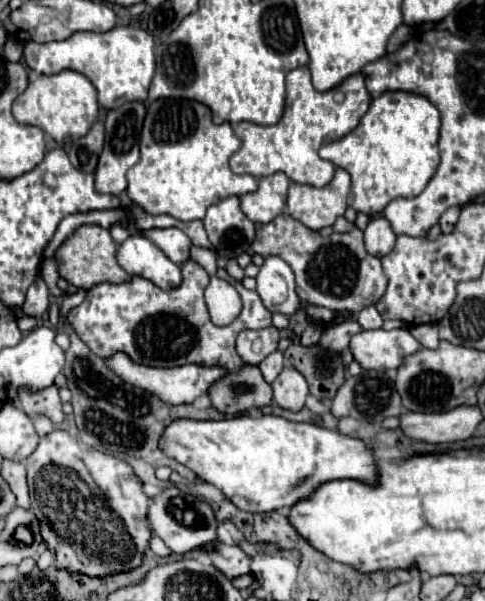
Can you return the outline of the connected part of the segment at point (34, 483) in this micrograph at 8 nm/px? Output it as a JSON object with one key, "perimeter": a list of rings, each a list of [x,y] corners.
{"perimeter":[[[56,429],[44,435],[36,451],[28,457],[28,485],[32,511],[40,521],[44,543],[56,553],[56,567],[78,571],[90,577],[104,577],[140,565],[150,539],[146,519],[150,497],[142,491],[142,483],[136,479],[128,463],[103,453],[89,457],[70,433]]]}

